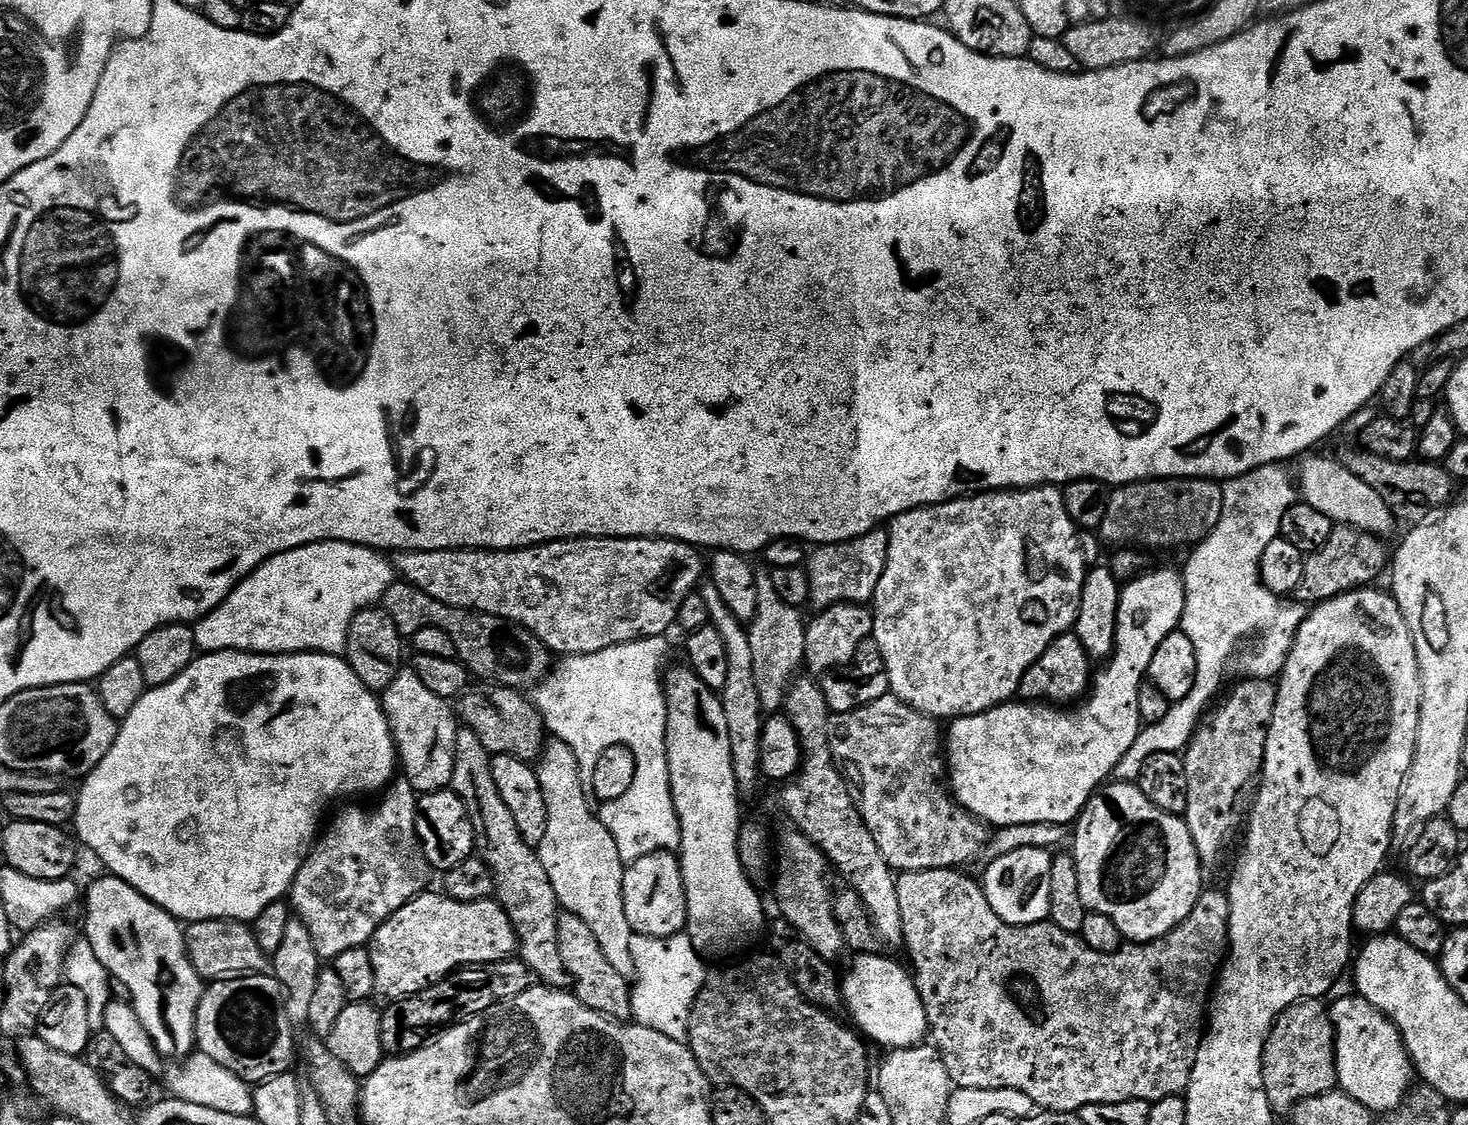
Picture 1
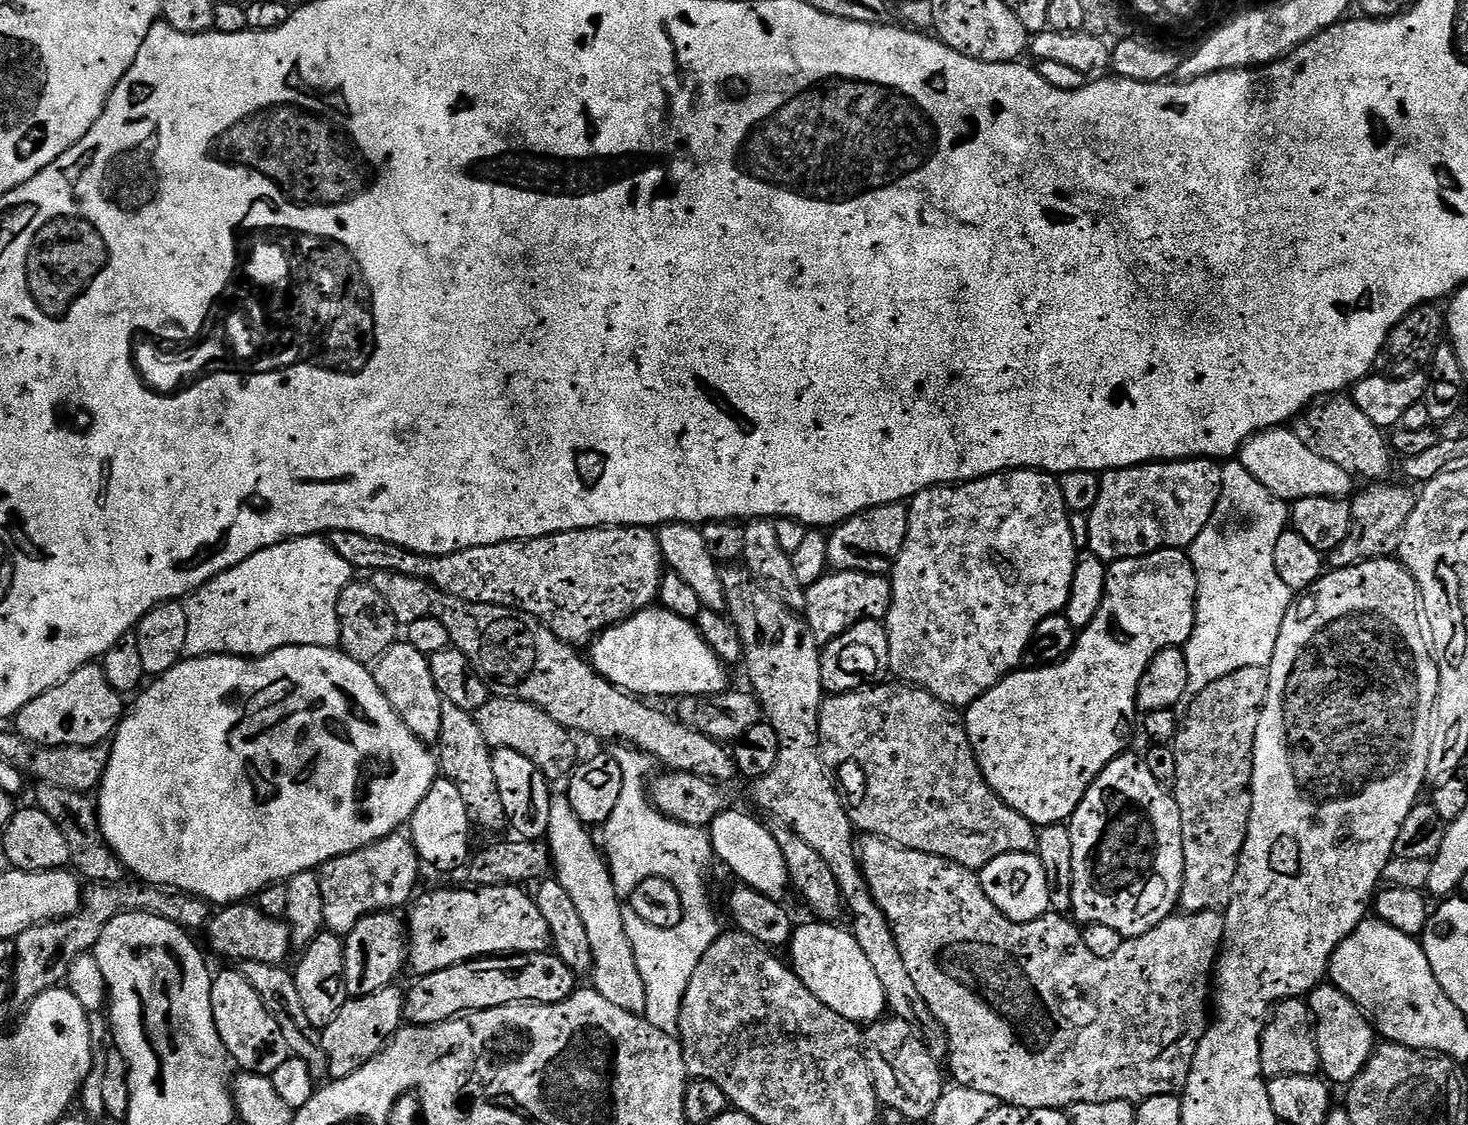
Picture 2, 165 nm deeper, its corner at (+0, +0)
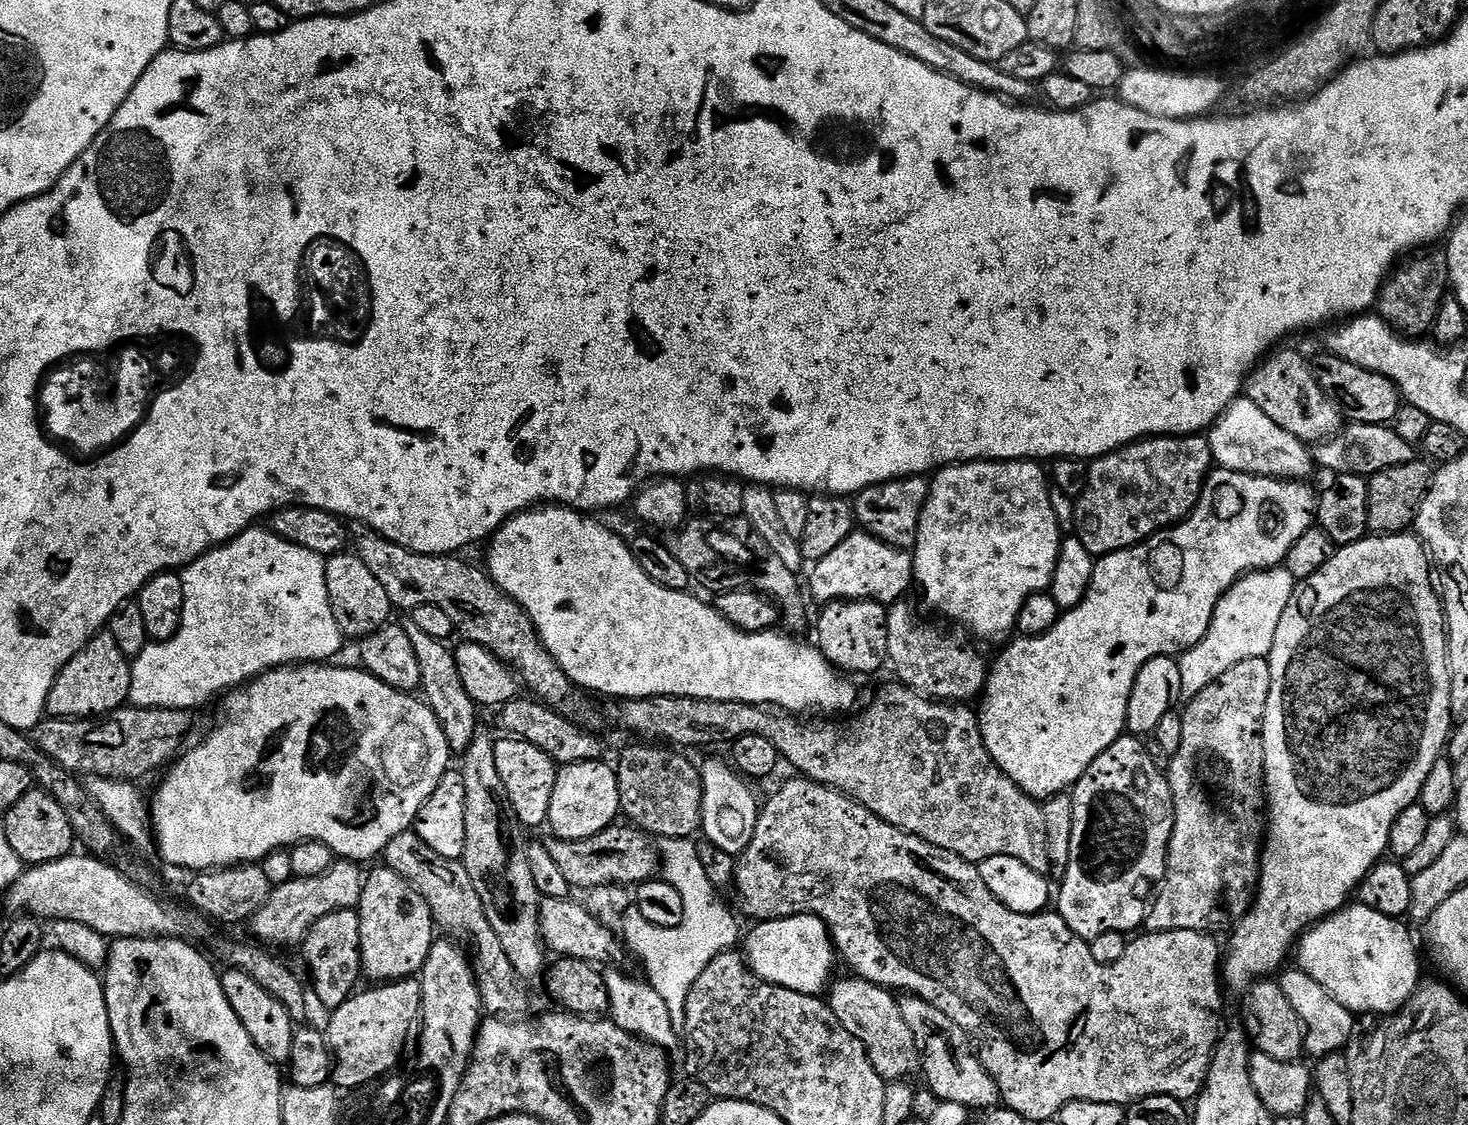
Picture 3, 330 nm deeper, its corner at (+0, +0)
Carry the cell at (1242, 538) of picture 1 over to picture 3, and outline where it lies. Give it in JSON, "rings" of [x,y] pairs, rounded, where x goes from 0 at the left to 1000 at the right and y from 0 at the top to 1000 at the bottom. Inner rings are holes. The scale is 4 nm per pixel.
{"rings":[[[876,507],[851,508],[834,529],[826,547],[824,556],[813,576],[803,584],[804,616],[814,617],[822,613],[824,606],[832,603],[838,592],[851,585],[862,585],[866,578],[871,553],[881,528],[884,516]]]}

